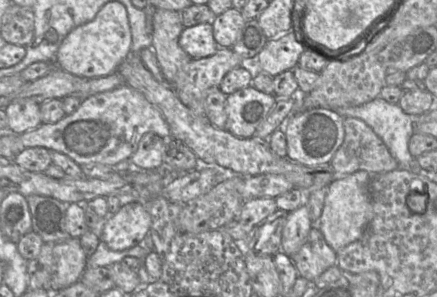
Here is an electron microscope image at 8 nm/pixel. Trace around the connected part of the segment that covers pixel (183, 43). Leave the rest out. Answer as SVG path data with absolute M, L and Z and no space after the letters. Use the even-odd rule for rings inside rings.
M207 22L184 27L179 45L192 59L212 56L219 49L214 39L213 25Z

